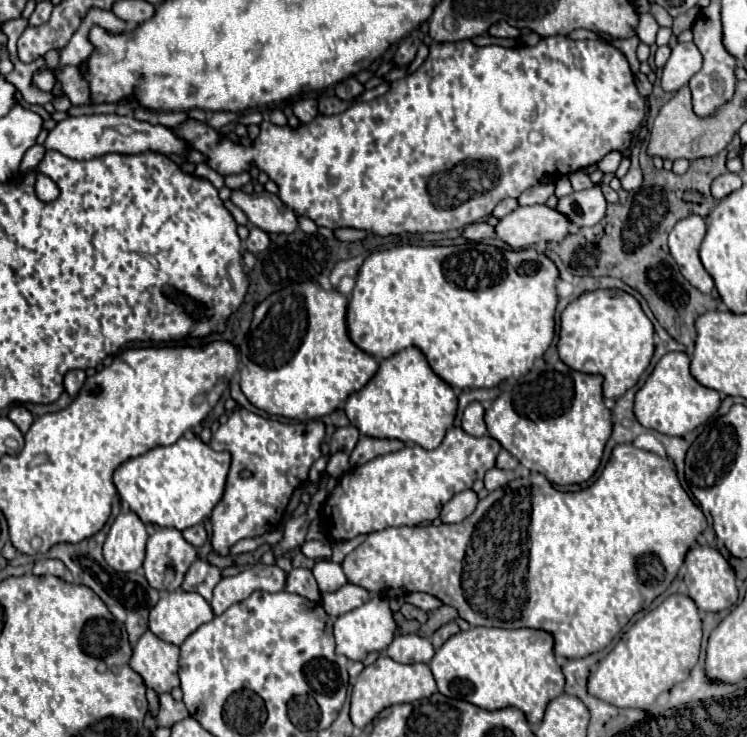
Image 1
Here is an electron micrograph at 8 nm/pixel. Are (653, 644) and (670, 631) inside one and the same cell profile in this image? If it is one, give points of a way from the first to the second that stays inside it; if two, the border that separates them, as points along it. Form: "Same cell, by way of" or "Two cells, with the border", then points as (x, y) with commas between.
Same cell, by way of (658, 645)

